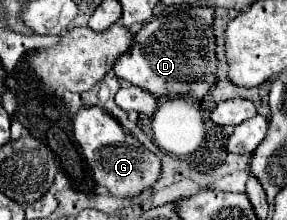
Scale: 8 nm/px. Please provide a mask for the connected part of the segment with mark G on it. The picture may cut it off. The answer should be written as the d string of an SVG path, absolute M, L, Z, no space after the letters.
M85 105L73 115L73 133L77 143L93 169L95 181L107 187L117 197L131 197L149 189L161 173L161 161L155 153L145 149L129 131L125 131L105 109Z

